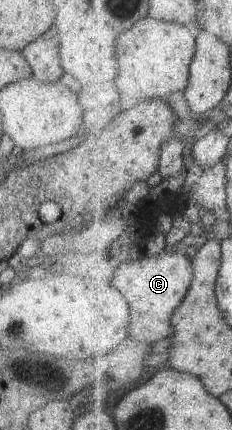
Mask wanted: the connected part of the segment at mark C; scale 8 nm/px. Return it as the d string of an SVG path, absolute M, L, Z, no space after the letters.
M176 251L173 254L161 252L155 256L136 255L137 262L123 264L115 274L113 284L125 294L131 304L131 326L129 334L139 342L157 342L175 334L173 314L177 306L183 303L192 288L194 280L194 262L184 253Z

